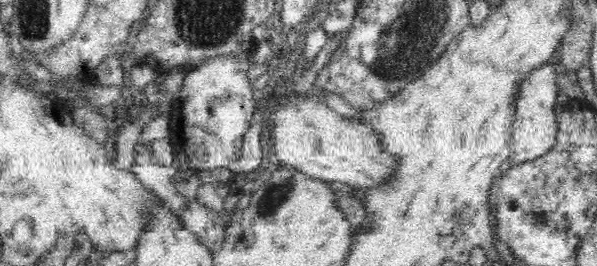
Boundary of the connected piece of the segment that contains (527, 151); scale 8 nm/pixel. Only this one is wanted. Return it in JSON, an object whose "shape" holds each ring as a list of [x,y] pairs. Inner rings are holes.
{"shape":[[[552,63],[542,65],[532,73],[520,90],[520,100],[515,121],[515,138],[511,145],[509,168],[516,168],[526,162],[538,161],[549,154],[558,144],[560,137],[559,112],[562,106],[558,103],[560,84],[558,84],[559,70]]]}

